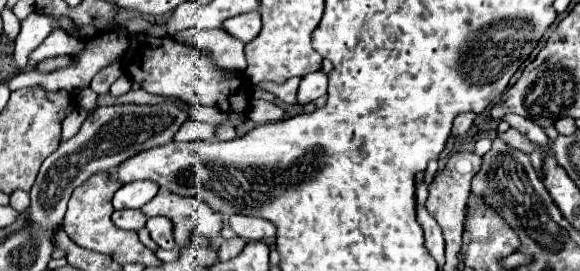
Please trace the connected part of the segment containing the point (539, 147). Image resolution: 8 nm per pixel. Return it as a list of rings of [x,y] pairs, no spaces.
[[[506,115],[504,121],[508,121],[510,127],[518,129],[520,133],[524,133],[530,139],[530,143],[534,145],[534,151],[530,155],[530,163],[538,171],[538,175],[542,177],[542,163],[544,163],[544,159],[546,159],[546,155],[550,151],[550,145],[548,145],[550,139],[546,137],[544,129],[540,129],[536,123],[532,123],[530,119],[524,119],[520,115]]]

